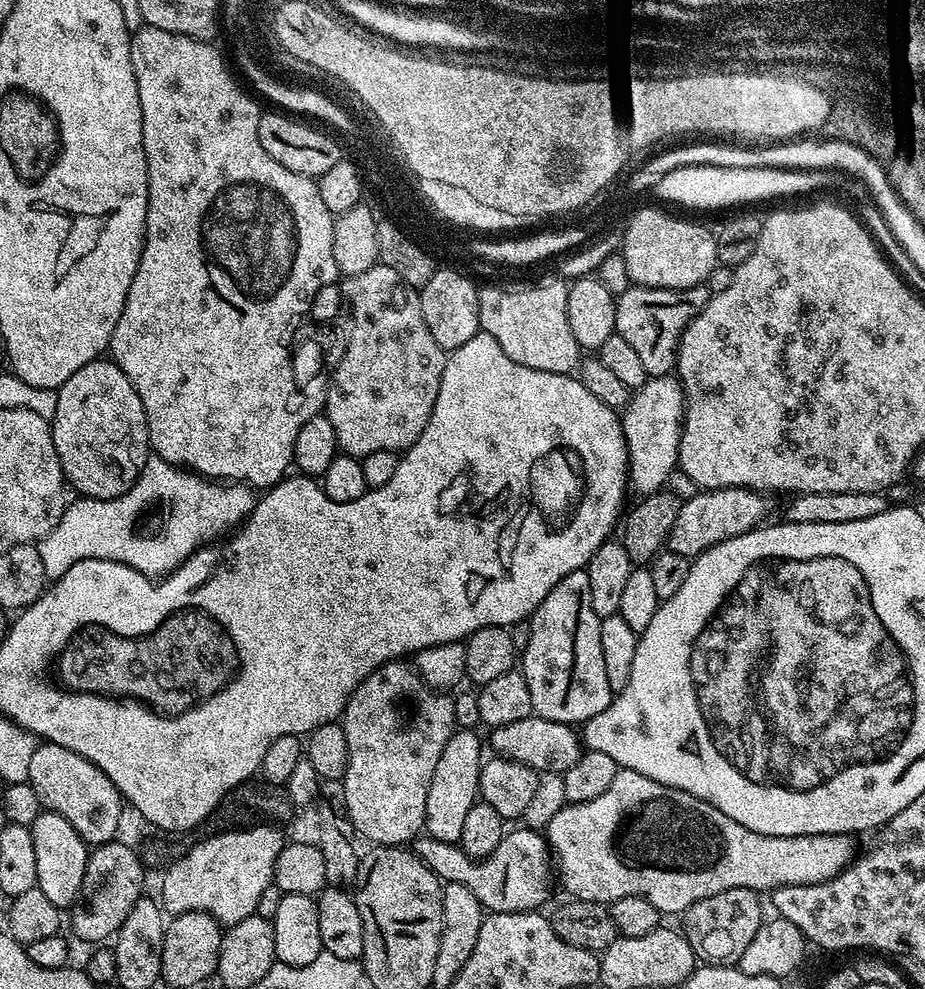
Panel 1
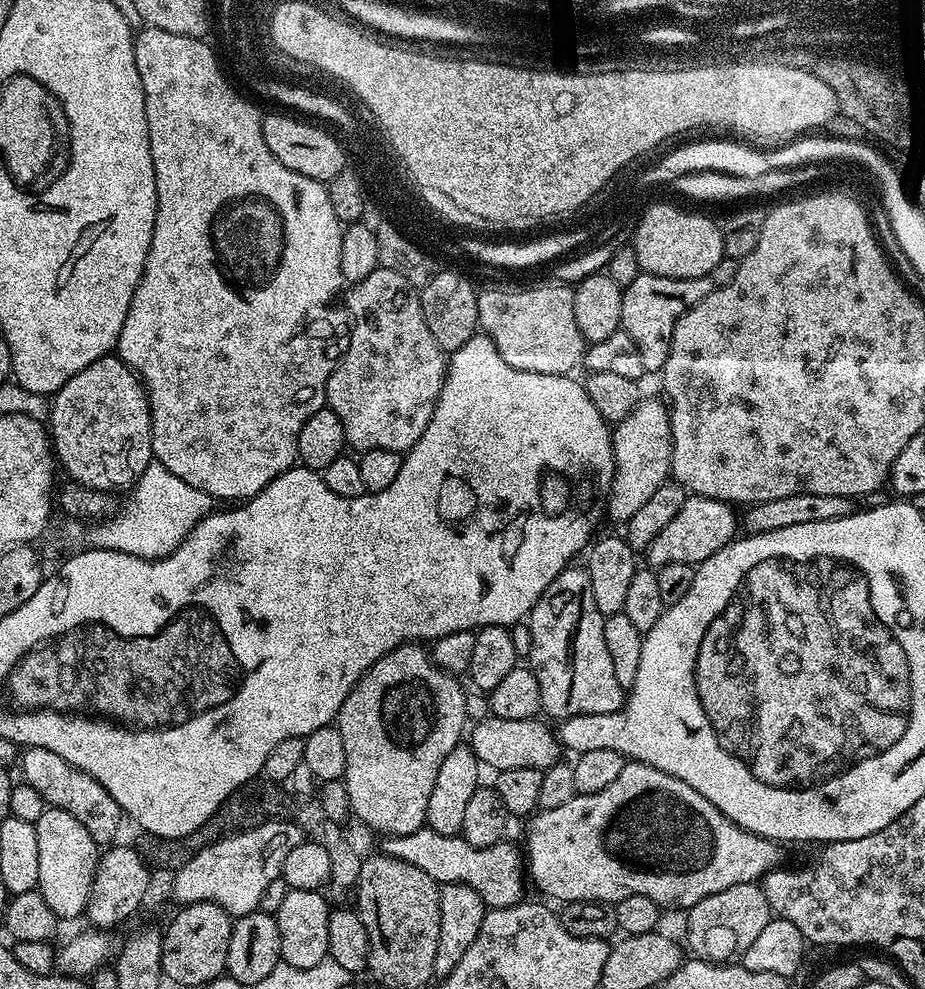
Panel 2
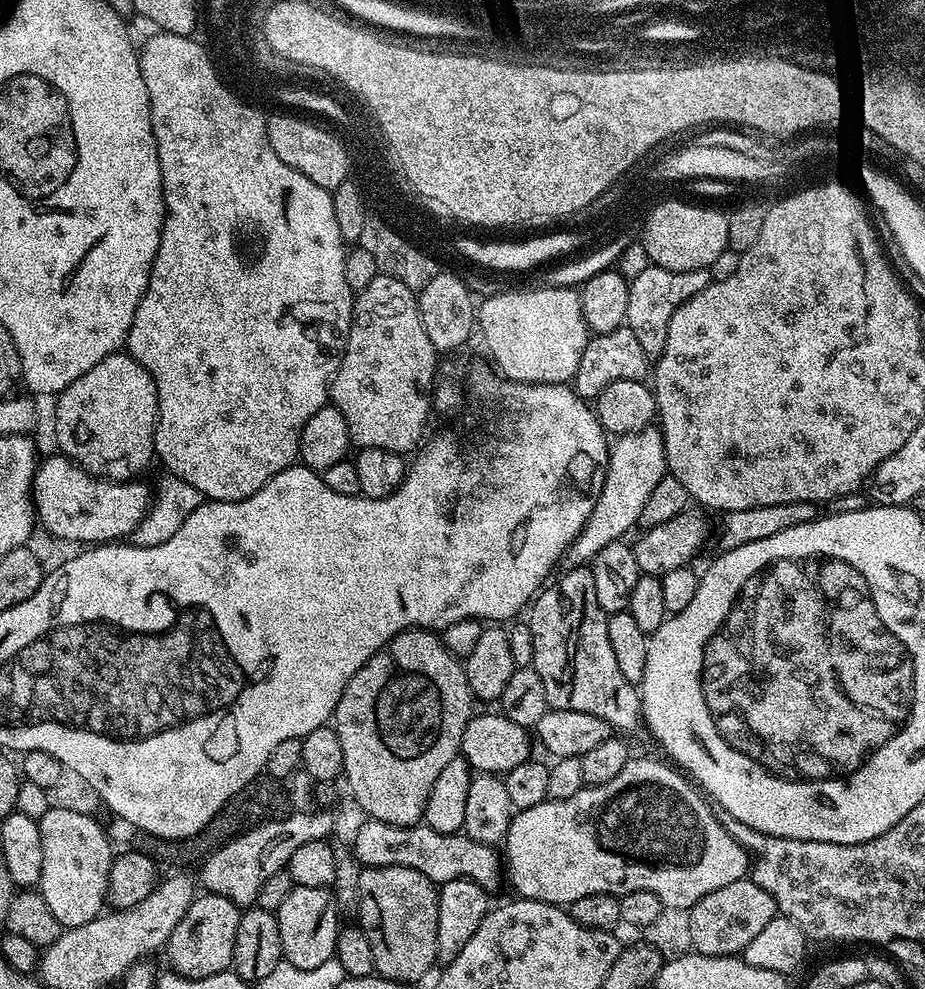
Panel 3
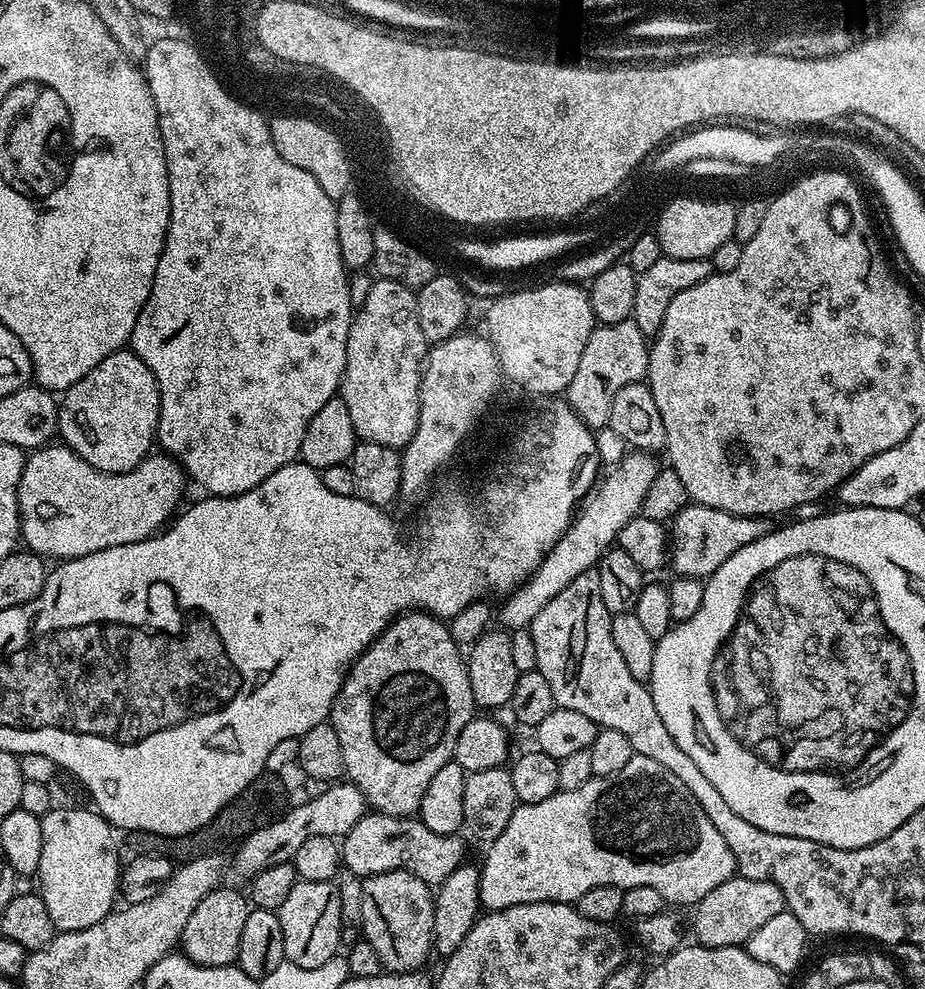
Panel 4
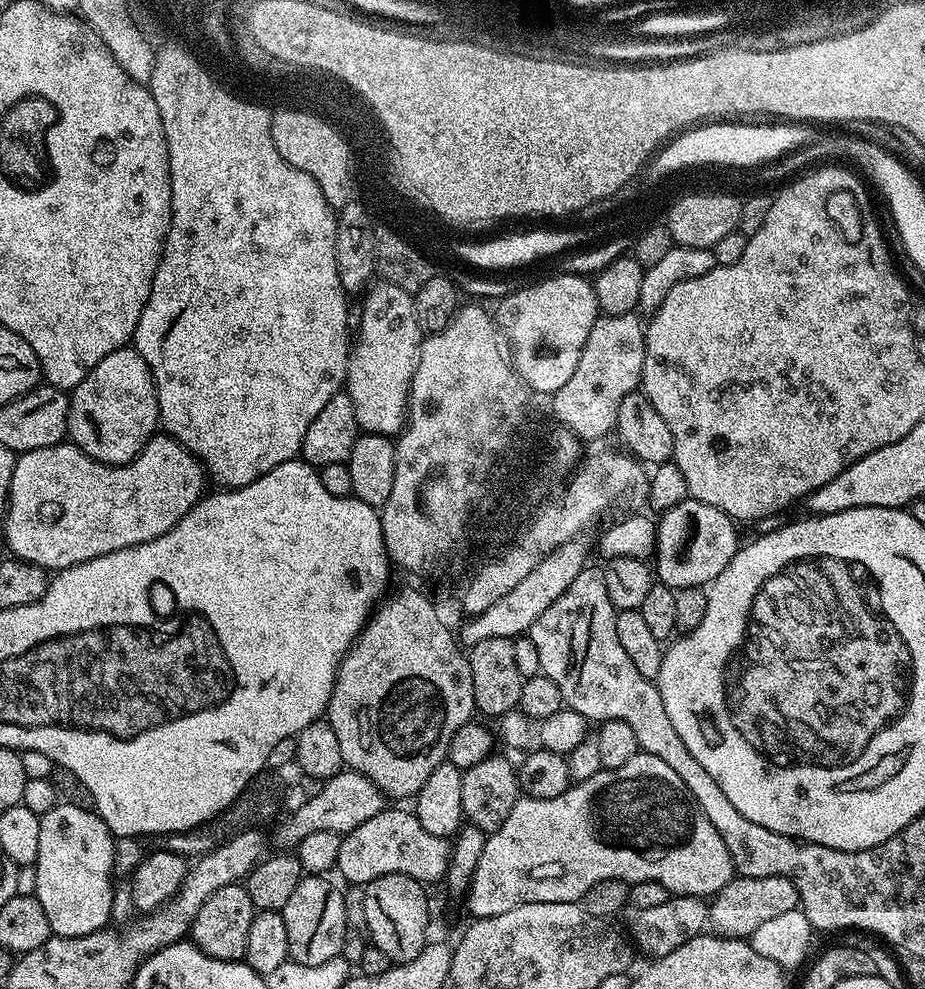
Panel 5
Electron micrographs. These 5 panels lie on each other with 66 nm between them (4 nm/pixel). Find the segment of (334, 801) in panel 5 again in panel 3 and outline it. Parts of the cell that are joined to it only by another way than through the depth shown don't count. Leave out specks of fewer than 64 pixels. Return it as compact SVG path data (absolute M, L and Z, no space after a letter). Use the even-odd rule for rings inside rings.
M328 810L293 811L281 820L272 820L242 836L231 837L204 857L198 868L199 887L204 892L217 892L241 906L255 905L258 890L266 886L266 878L285 871L294 850L306 846L306 842L328 840L331 837L332 827L336 824L331 814Z

